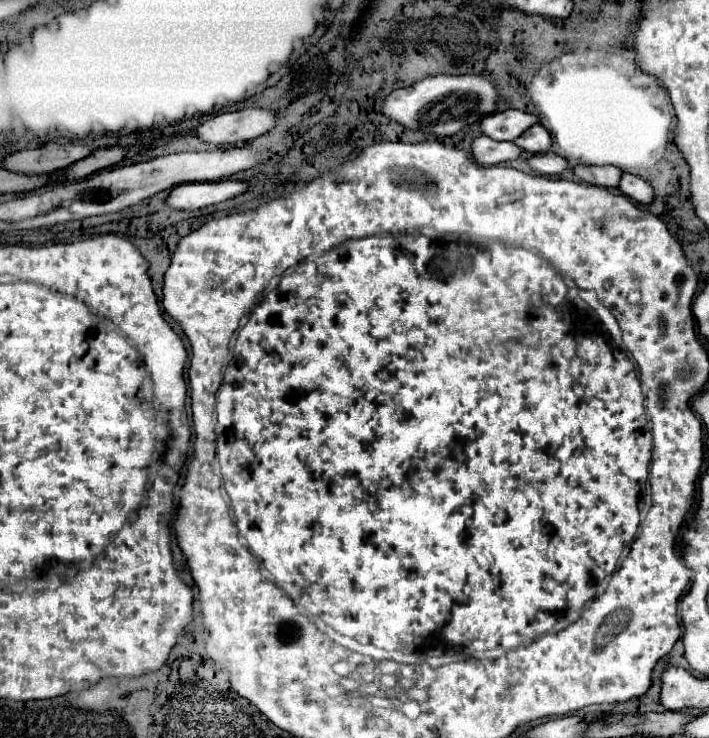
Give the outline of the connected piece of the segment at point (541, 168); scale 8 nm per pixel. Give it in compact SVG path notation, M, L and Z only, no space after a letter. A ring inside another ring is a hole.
M547 152L547 154L539 154L539 156L531 156L529 166L539 174L559 176L563 170L567 170L567 160L553 152Z

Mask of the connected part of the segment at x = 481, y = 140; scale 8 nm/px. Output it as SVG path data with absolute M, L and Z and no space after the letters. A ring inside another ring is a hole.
M479 136L473 140L473 158L481 166L517 160L517 158L521 158L521 154L523 154L523 150L515 142L497 142L487 136Z

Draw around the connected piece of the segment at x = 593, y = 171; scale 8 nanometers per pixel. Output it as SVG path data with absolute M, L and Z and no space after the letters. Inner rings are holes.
M577 166L575 174L587 184L603 188L619 186L619 180L623 176L623 172L615 166Z

